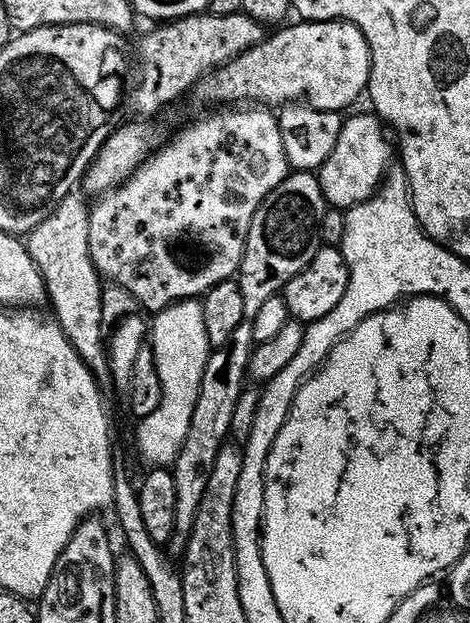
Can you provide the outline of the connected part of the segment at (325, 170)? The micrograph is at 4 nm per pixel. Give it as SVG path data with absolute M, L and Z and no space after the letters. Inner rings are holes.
M368 113L357 114L354 118L351 116L345 118L345 127L339 132L335 152L327 156L319 171L326 203L332 209L334 206L335 209L341 210L340 212L347 212L374 198L395 162L394 147L392 150L388 140L385 139L386 127L376 113Z

